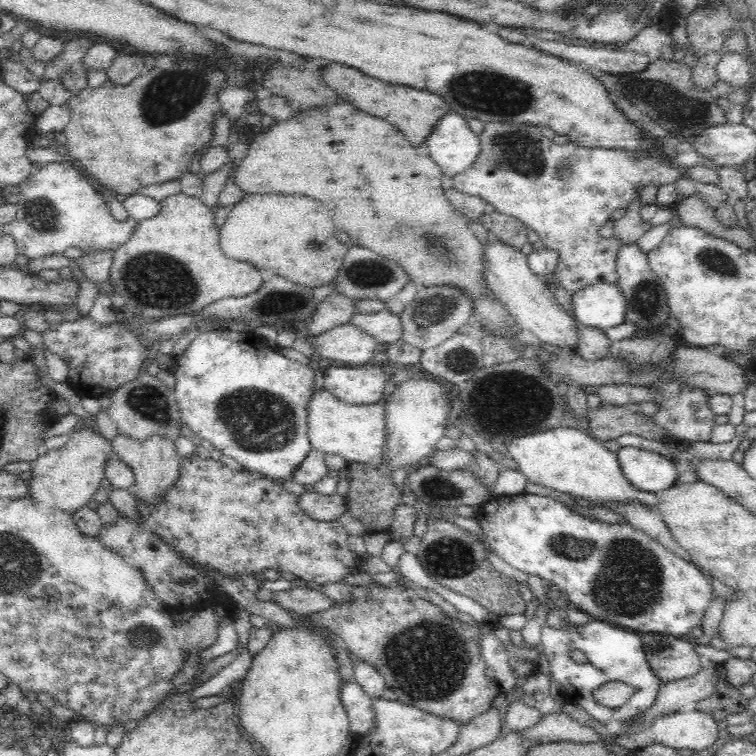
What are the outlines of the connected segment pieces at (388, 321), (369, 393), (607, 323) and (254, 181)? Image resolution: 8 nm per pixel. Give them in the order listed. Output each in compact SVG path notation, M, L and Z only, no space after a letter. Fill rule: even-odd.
M386 309L374 314L364 314L358 311L351 312L348 323L372 336L379 347L383 343L392 344L400 341L402 336L402 324L399 315L392 314Z
M371 363L357 368L342 368L342 366L332 366L324 374L324 378L319 378L319 384L337 398L350 402L351 404L376 404L383 400L383 390L391 376L386 374L382 365Z
M596 283L572 293L570 313L578 326L604 331L623 324L625 302L617 284Z
M340 100L327 107L312 107L295 112L288 120L279 120L276 124L272 124L262 132L255 133L253 139L248 144L247 155L241 160L240 166L235 172L236 184L245 193L295 194L319 200L324 205L324 208L329 210L336 230L346 232L354 246L366 248L392 262L397 262L407 274L408 283L415 284L419 282L419 284L423 284L424 287L428 288L430 286L451 286L461 290L471 300L471 306L474 306L472 307L472 315L476 318L479 327L475 330L475 334L479 333L480 330L488 331L492 337L510 339L510 341L522 338L521 335L525 334L515 322L514 317L510 315L510 311L506 309L506 305L496 295L492 295L492 291L488 289L488 283L486 283L486 277L484 277L484 246L474 235L470 225L468 225L467 216L458 212L446 198L446 186L442 184L441 178L443 174L439 166L422 147L413 145L400 130L397 130L386 120L366 114L364 111L358 110L352 103Z

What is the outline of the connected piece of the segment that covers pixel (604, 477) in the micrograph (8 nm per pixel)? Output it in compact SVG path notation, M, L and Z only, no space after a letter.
M554 427L551 429L512 437L504 442L506 454L518 465L518 471L534 484L554 488L560 492L592 501L620 502L628 499L642 501L644 505L656 506L657 493L634 488L622 473L618 456L606 449L596 438L588 438L577 427Z

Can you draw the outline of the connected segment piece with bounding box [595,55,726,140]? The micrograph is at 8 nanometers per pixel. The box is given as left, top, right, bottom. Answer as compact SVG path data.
M670 56L652 59L641 71L618 74L601 72L595 79L604 85L612 101L618 97L627 98L635 104L636 112L648 116L660 131L680 132L685 140L706 128L726 124L724 113L715 103L716 93L696 88L691 81L690 67Z

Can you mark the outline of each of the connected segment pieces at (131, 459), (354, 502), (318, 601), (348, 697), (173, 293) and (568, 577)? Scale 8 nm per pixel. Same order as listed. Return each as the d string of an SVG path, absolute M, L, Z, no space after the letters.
M118 434L111 441L111 445L112 450L117 454L117 460L124 463L134 475L131 492L137 502L144 502L146 506L152 506L154 502L162 502L164 494L176 484L180 477L182 459L178 456L174 442L161 436L152 436L140 442Z
M358 462L349 463L345 480L348 491L345 503L351 517L356 517L362 532L381 532L391 526L395 508L400 505L401 493L394 487L391 476L382 475L382 471Z
M299 586L290 587L288 590L274 591L271 601L296 616L310 616L316 612L328 610L335 604L332 599L321 591Z
M342 680L339 699L344 707L349 722L349 730L352 733L365 733L373 727L372 698L364 694L356 681Z
M184 193L172 194L159 201L159 211L152 216L152 218L147 218L146 220L141 220L134 227L134 230L124 242L112 253L112 264L109 268L109 283L111 290L113 290L114 296L116 296L116 302L121 303L128 310L134 312L136 316L144 316L144 318L152 318L152 320L158 320L158 318L166 318L166 316L174 316L174 314L192 314L196 311L203 310L204 307L214 304L224 298L230 297L243 297L247 294L252 294L256 292L260 285L266 278L266 274L258 270L254 265L248 262L242 262L228 258L219 247L219 227L220 227L220 216L214 213L210 207L206 207L199 197L188 196Z
M529 493L508 496L496 495L483 506L483 509L480 509L477 520L479 520L483 532L487 536L491 549L506 564L510 564L512 568L517 568L528 575L530 574L530 576L538 576L544 583L549 583L553 588L559 591L562 590L564 594L567 594L568 600L576 606L576 609L584 610L584 612L588 612L588 614L592 614L596 618L602 618L604 622L610 622L610 624L616 624L616 626L638 630L640 633L660 633L681 638L689 637L692 628L701 626L704 613L710 606L710 602L715 599L709 575L702 572L696 564L680 560L671 550L664 548L657 540L650 538L644 531L638 530L626 522L608 524L600 520L590 521L585 512L566 505L566 503L558 501L552 496Z

